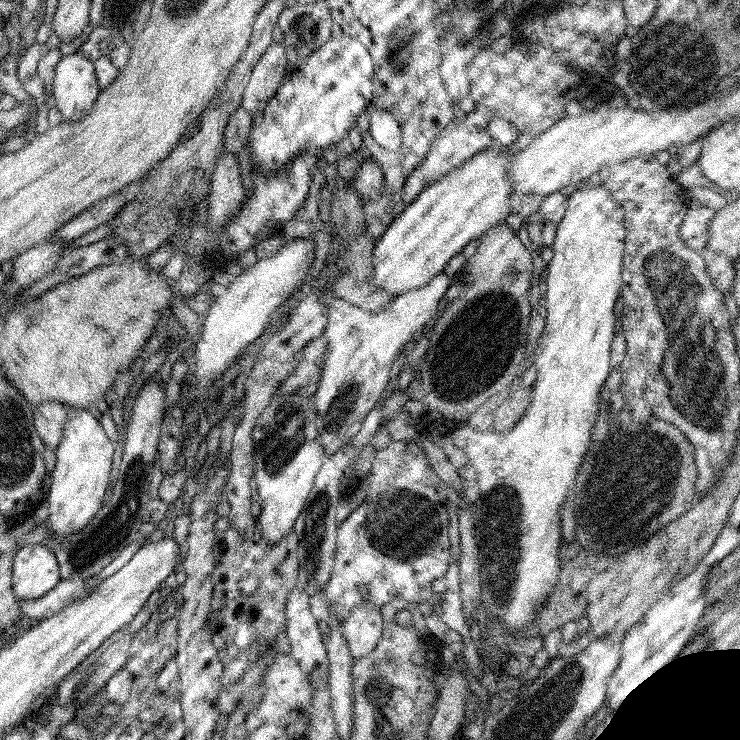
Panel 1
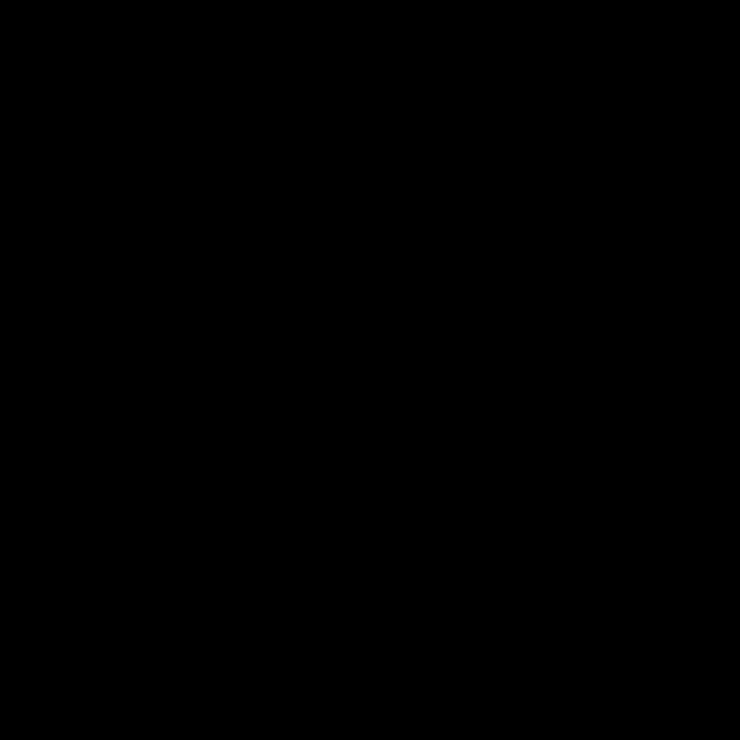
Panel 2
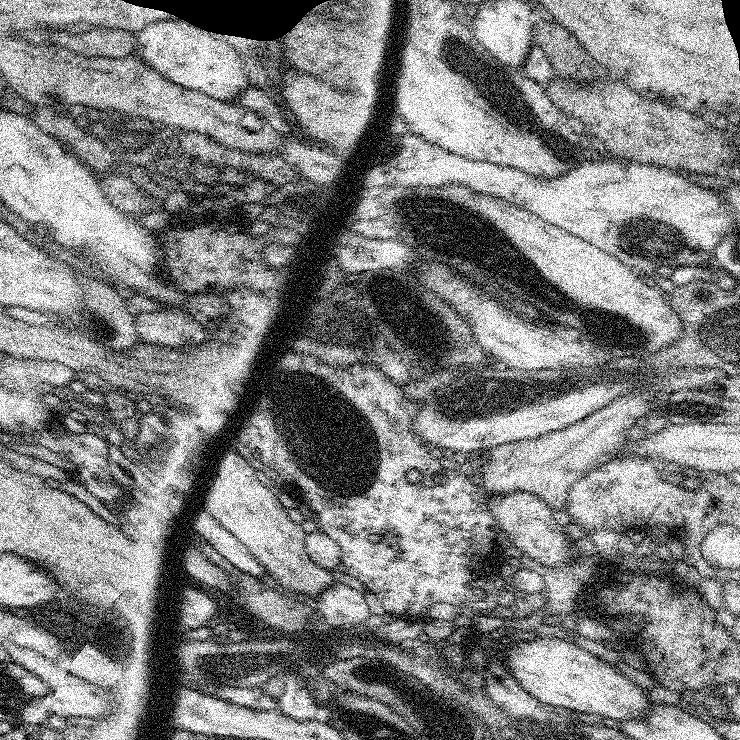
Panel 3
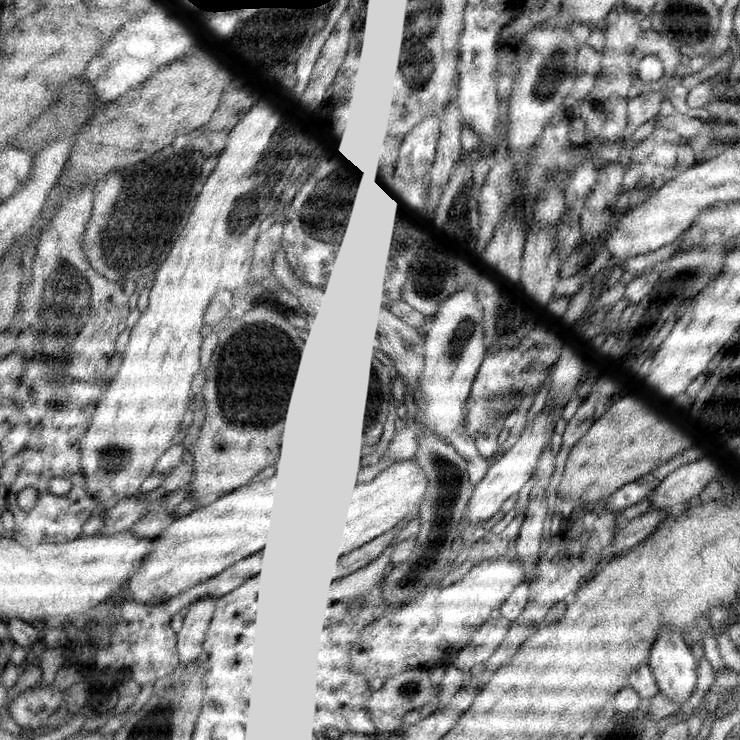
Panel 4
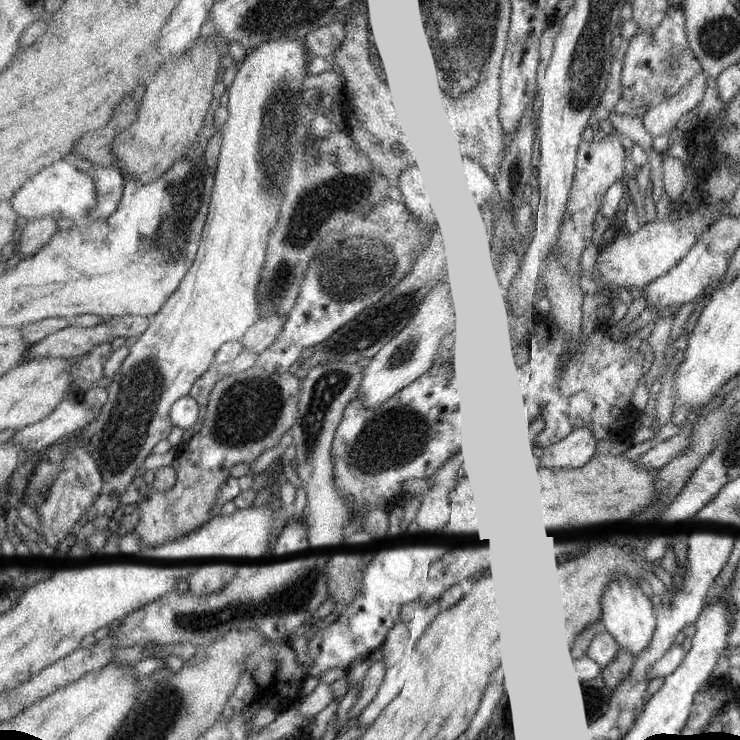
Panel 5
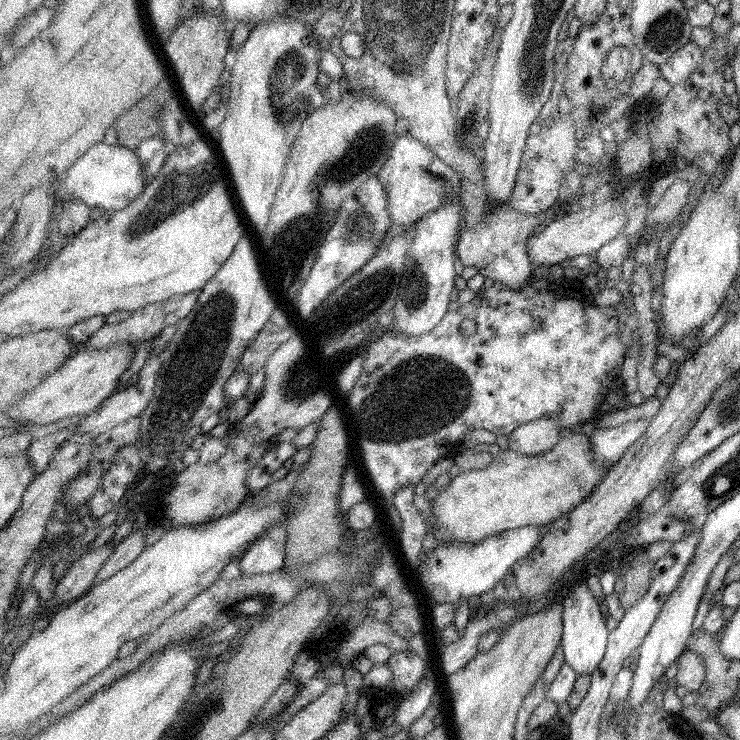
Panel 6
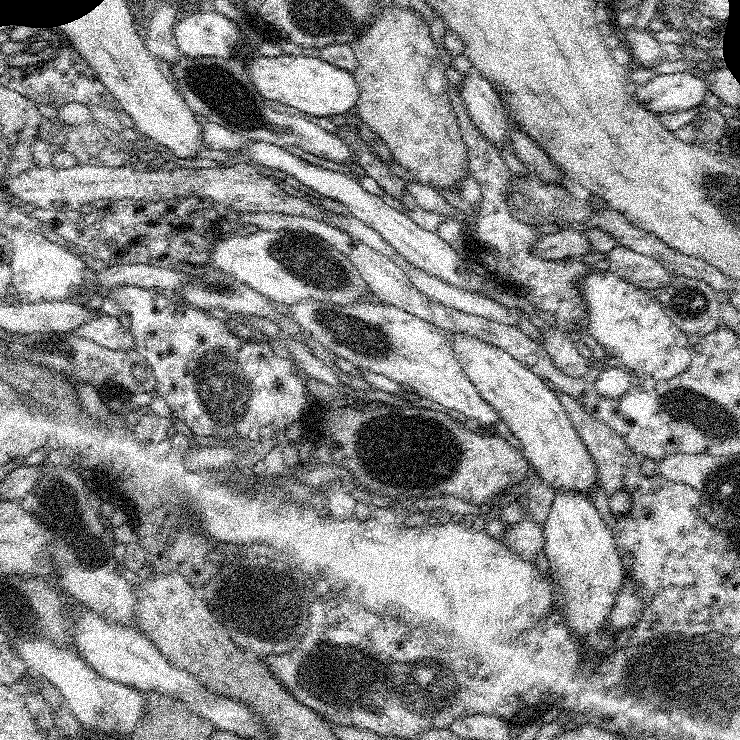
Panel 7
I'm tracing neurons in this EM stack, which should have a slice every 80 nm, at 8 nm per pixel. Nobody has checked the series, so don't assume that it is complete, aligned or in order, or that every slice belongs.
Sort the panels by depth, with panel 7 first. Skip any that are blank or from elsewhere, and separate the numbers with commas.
7, 1, 4, 5, 6, 3

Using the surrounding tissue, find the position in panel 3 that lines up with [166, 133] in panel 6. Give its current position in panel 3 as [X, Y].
[543, 68]

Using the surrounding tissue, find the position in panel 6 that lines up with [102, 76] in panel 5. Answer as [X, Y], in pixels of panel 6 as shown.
[124, 57]

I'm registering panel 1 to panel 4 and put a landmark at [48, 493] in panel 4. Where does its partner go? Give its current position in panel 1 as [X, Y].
[637, 201]

